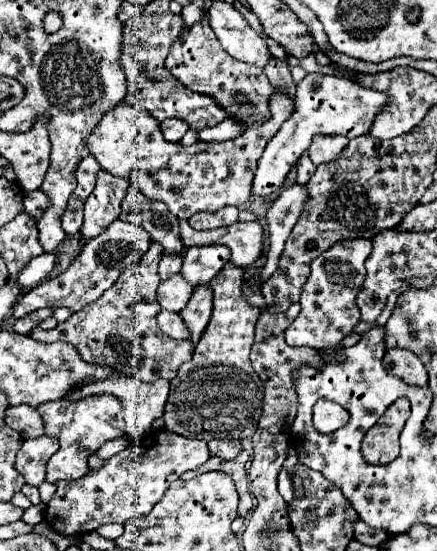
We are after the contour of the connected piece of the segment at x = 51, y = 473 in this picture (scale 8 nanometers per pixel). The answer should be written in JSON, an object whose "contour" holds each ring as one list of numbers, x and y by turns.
{"contour":[[93,394,81,400,55,400,53,404,41,404,37,408,45,420,45,434,59,440,59,450,51,456,47,464,47,482,57,480,77,480,89,472,87,458,95,454,105,442,119,438,125,434,125,418,123,404,117,396,109,394]]}

